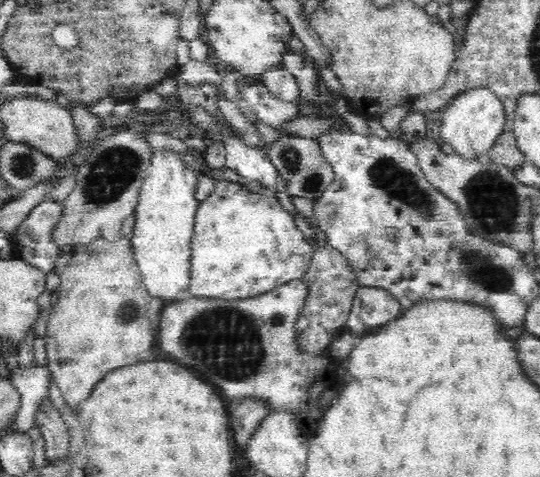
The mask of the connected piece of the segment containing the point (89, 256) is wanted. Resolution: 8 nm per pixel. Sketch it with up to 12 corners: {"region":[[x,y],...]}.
{"region":[[130,243],[78,247],[44,338],[67,405],[152,347]]}

